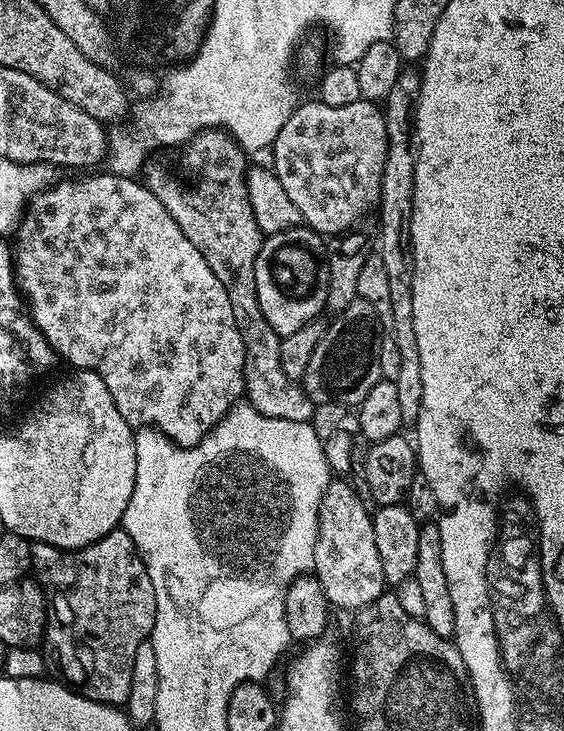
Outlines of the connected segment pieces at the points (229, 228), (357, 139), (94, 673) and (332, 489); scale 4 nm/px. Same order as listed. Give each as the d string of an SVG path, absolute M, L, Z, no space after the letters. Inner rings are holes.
M201 130L187 141L184 152L184 164L196 175L196 185L193 188L183 188L172 176L167 176L160 168L149 167L146 183L151 192L166 206L170 218L178 222L182 234L198 246L202 258L214 270L218 282L226 286L226 294L230 294L230 306L234 306L234 318L236 325L240 327L240 333L244 339L244 396L247 403L251 404L258 414L266 418L282 418L290 422L309 422L312 419L312 409L314 407L310 397L306 395L303 387L290 378L286 378L286 373L282 371L280 361L280 335L266 322L262 314L262 306L258 306L258 286L254 282L254 262L258 258L258 250L262 243L262 233L258 222L254 218L254 210L250 206L250 198L246 190L244 177L250 167L246 162L246 153L234 137L228 135L223 130Z
M319 98L309 104L297 103L296 109L286 118L286 126L278 130L278 138L273 142L270 155L271 167L276 173L286 198L298 206L301 221L313 232L331 238L343 234L360 220L368 211L375 209L380 202L380 183L383 176L383 163L387 156L387 132L384 114L379 103L360 100L352 105L328 106Z
M117 530L106 534L98 542L94 542L85 548L55 548L49 544L32 544L32 566L31 571L41 588L44 589L44 599L50 609L51 619L47 621L42 641L42 651L46 661L46 668L53 677L59 678L63 683L71 686L80 696L90 698L99 704L111 704L113 706L124 706L130 694L131 670L134 667L134 656L138 646L142 645L151 637L152 627L156 621L156 603L154 602L154 582L150 582L150 574L140 557L140 551L134 546L130 534Z
M336 478L322 494L322 502L318 510L318 542L314 546L314 575L326 594L329 605L336 608L353 608L359 610L385 595L386 585L382 574L382 558L378 558L378 545L374 543L374 526L372 514L362 506L351 484L347 479Z

